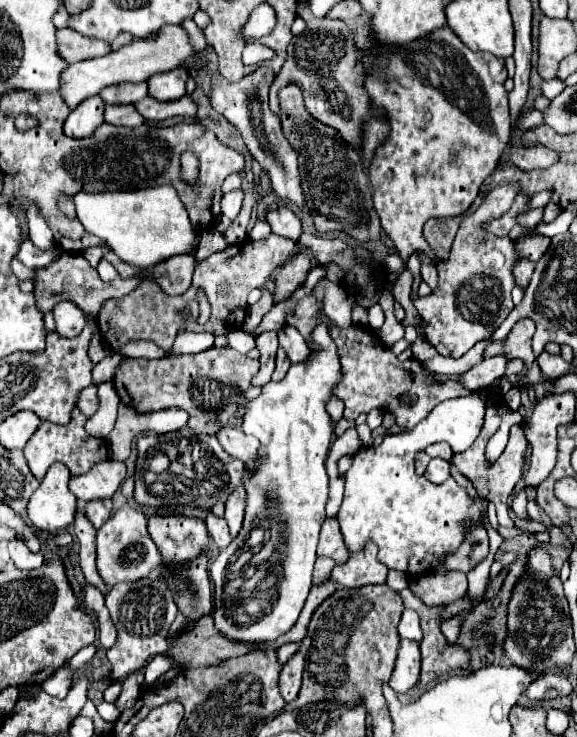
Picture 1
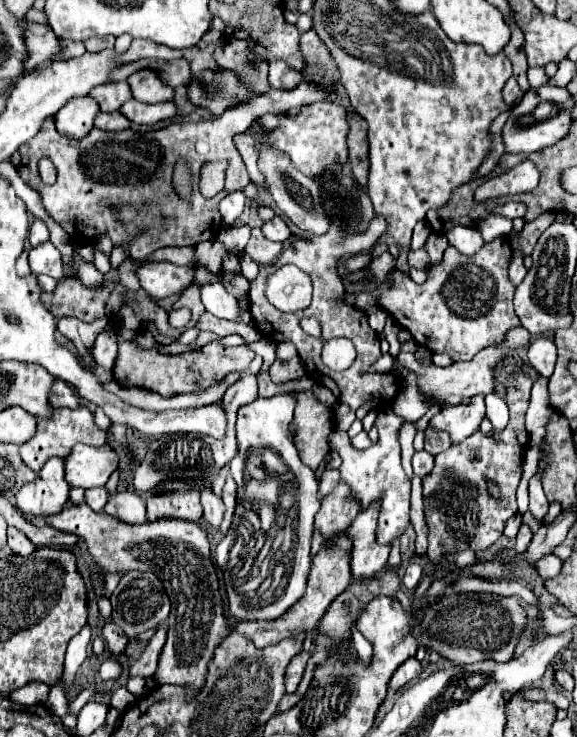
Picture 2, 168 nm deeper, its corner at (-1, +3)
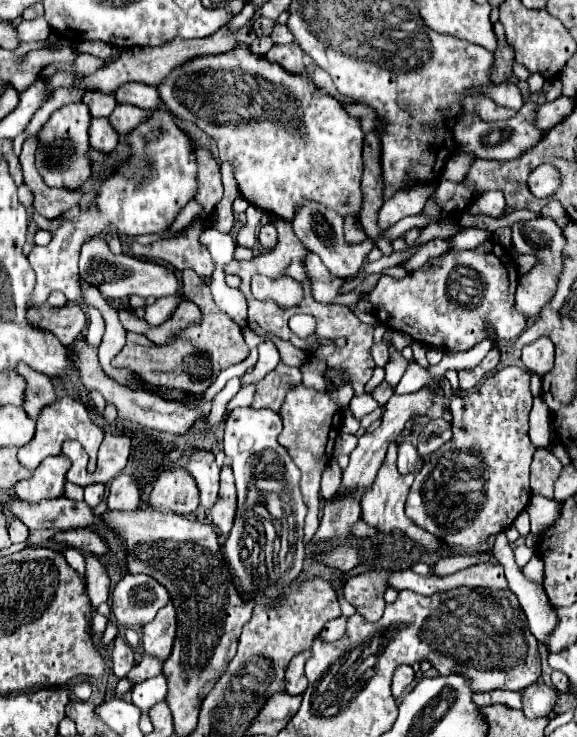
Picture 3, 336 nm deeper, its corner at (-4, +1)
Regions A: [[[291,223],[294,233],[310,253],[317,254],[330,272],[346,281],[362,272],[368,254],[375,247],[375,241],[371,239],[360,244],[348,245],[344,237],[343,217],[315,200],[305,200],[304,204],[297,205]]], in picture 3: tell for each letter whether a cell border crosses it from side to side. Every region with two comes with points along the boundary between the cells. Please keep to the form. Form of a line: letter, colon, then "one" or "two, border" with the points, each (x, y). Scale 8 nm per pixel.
A: one

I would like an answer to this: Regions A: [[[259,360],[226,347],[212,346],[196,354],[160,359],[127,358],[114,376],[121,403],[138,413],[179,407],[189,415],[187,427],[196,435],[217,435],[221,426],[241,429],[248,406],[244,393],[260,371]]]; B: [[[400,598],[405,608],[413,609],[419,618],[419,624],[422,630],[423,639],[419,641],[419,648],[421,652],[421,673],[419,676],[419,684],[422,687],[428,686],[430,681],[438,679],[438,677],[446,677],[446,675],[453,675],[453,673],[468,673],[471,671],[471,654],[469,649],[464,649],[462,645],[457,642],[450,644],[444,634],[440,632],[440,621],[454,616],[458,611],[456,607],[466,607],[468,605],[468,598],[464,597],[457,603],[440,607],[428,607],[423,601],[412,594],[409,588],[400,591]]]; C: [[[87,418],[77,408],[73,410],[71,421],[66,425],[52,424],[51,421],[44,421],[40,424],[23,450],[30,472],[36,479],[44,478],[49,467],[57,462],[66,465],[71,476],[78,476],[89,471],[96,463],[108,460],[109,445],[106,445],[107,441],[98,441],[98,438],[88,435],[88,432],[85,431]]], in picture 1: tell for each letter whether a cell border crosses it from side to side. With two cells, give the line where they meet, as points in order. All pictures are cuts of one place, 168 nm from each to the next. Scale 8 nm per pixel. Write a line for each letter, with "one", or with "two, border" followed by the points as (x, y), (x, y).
A: one
B: one
C: one

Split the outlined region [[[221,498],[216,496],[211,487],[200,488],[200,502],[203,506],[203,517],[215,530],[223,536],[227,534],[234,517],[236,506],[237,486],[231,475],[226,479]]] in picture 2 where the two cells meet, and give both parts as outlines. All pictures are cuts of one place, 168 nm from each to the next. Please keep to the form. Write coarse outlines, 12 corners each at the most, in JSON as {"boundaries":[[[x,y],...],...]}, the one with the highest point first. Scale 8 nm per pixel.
{"boundaries":[[[231,475],[226,479],[221,498],[225,513],[220,531],[227,534],[234,517],[237,486]],[[200,488],[203,517],[215,530],[225,513],[222,498]]]}

